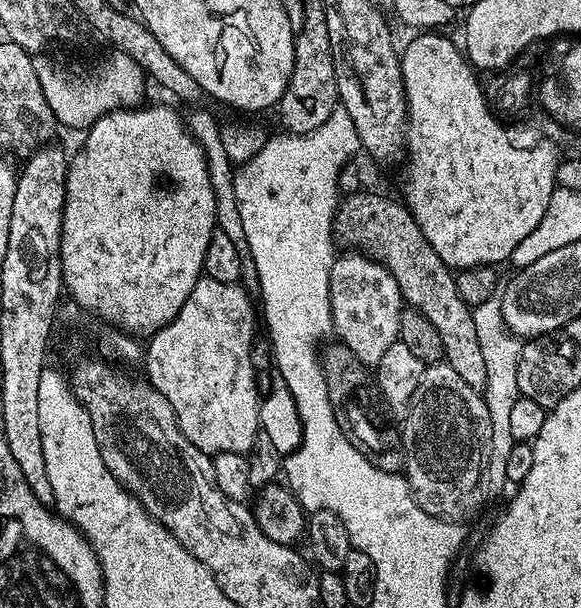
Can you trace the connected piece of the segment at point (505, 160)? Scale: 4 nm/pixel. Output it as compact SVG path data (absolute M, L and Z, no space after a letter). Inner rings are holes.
M435 30L412 35L415 37L401 52L399 65L407 95L407 173L403 176L402 199L417 226L421 226L421 234L429 238L433 250L441 253L441 262L445 262L448 268L464 270L498 266L502 260L510 261L513 250L521 246L525 234L545 218L549 198L553 198L553 190L557 187L561 152L550 142L539 142L536 148L523 148L519 152L483 97L480 77L464 49L449 37L439 35L443 34ZM519 192L527 196L527 200L515 200Z

